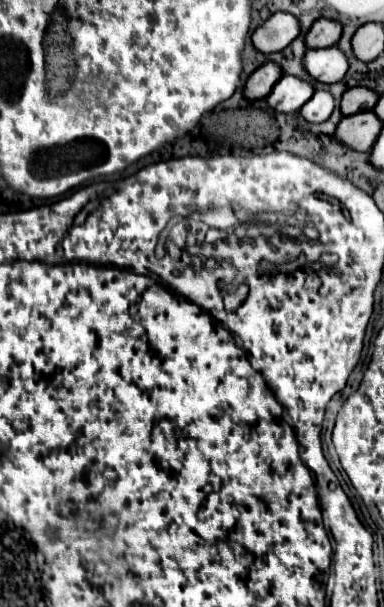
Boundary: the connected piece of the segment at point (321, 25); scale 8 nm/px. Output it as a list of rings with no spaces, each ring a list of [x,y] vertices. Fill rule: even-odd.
[[[329,18],[315,20],[309,34],[305,36],[307,48],[327,48],[337,44],[341,38],[341,30],[343,28],[341,24],[337,24],[337,20],[329,20]]]

